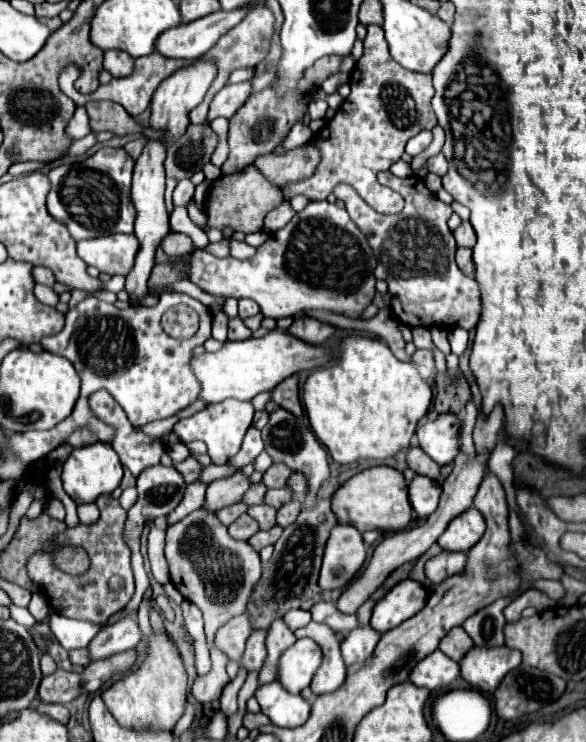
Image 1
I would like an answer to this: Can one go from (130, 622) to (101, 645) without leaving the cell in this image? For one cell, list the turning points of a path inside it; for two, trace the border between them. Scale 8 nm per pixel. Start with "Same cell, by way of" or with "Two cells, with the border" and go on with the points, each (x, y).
Same cell, by way of (115, 638), (103, 649)

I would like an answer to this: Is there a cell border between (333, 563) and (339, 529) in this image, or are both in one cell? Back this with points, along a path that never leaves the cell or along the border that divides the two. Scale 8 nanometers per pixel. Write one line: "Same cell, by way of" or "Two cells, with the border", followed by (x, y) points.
Same cell, by way of (334, 546)

